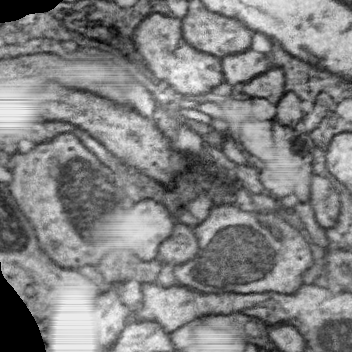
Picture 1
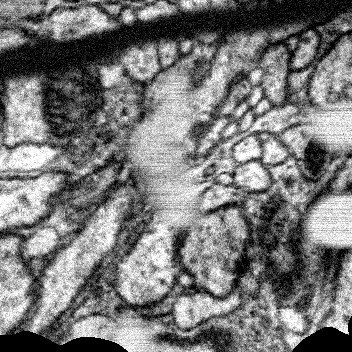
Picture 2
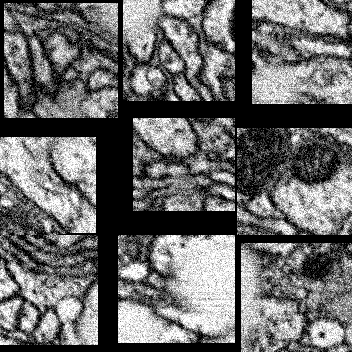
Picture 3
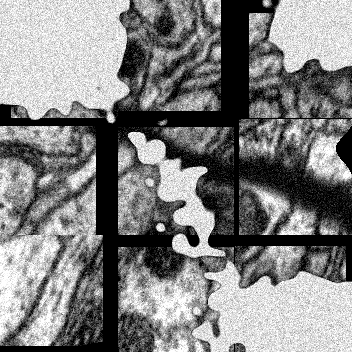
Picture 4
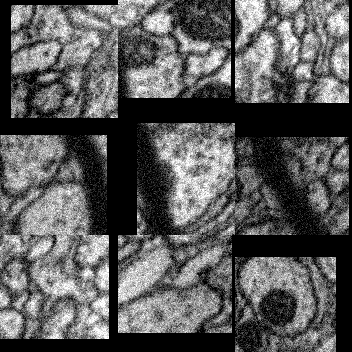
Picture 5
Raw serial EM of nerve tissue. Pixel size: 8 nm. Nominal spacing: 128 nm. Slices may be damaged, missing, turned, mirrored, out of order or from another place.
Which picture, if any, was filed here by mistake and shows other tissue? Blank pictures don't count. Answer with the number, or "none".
none

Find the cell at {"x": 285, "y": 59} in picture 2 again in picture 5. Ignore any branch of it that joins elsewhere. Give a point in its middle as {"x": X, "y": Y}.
{"x": 46, "y": 100}

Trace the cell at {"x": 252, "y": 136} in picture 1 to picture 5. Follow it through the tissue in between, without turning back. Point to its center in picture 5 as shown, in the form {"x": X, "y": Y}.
{"x": 344, "y": 159}

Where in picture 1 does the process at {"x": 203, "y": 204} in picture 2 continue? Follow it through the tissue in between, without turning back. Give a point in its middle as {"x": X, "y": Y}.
{"x": 243, "y": 66}

